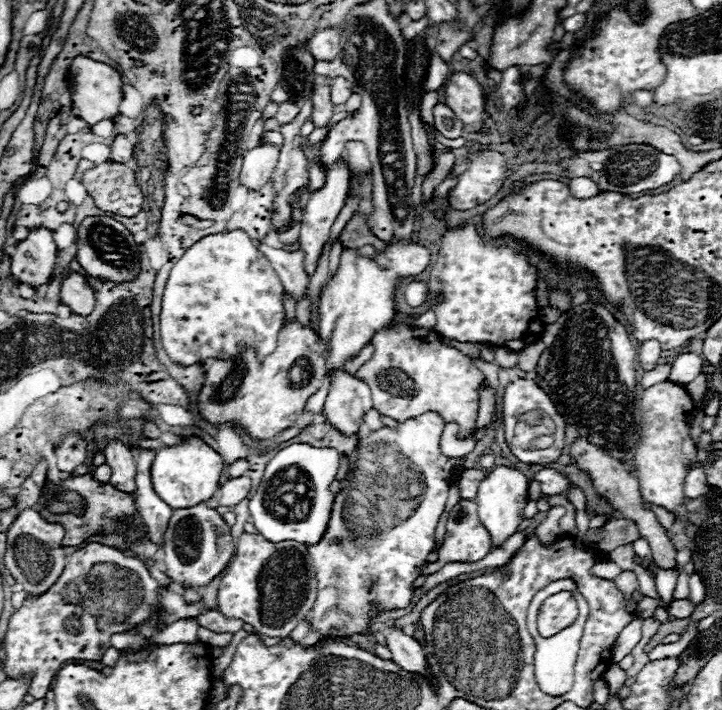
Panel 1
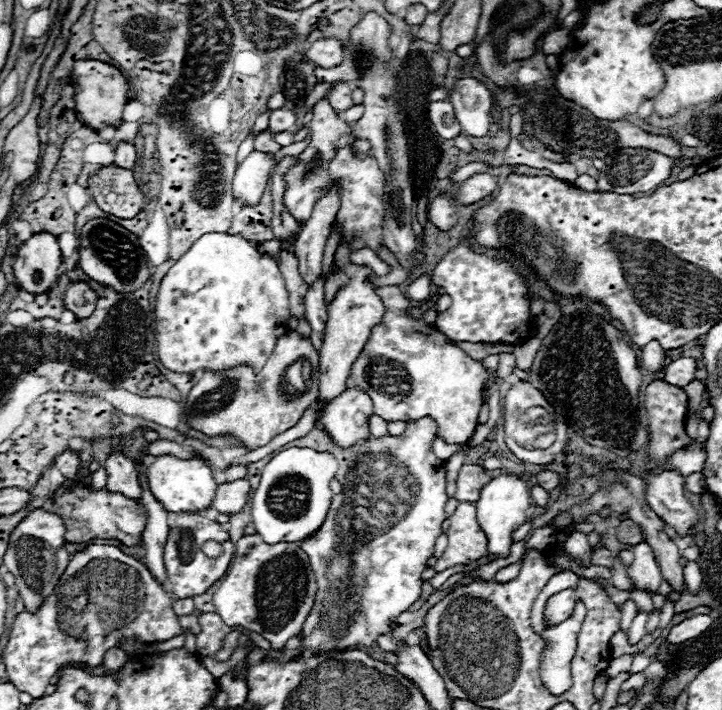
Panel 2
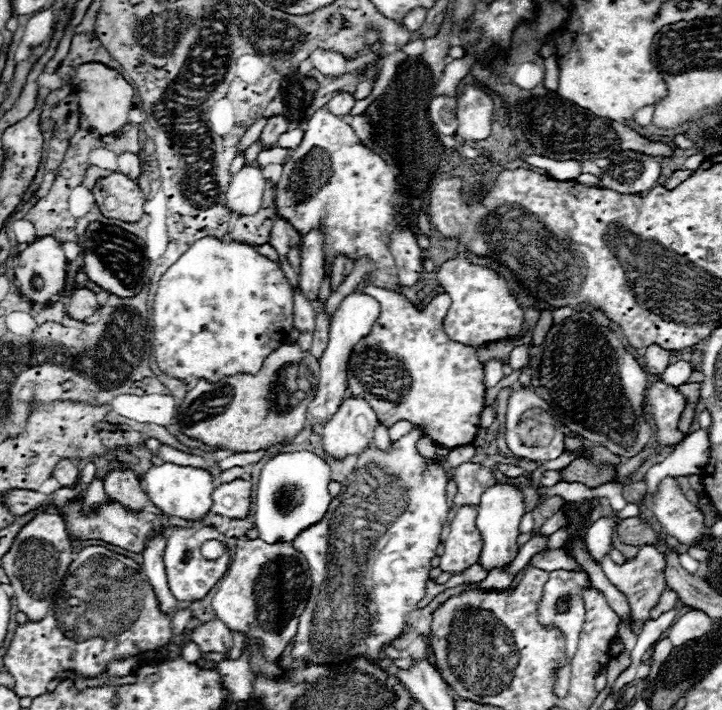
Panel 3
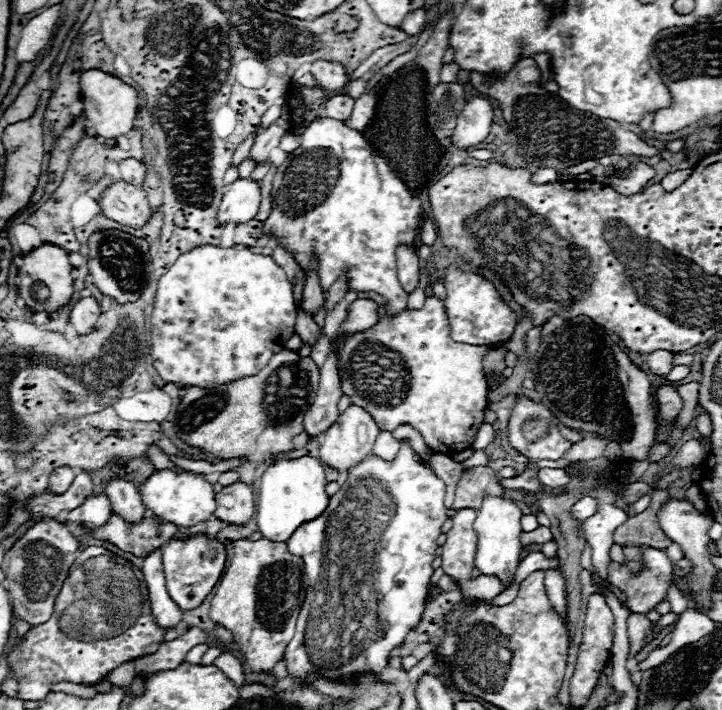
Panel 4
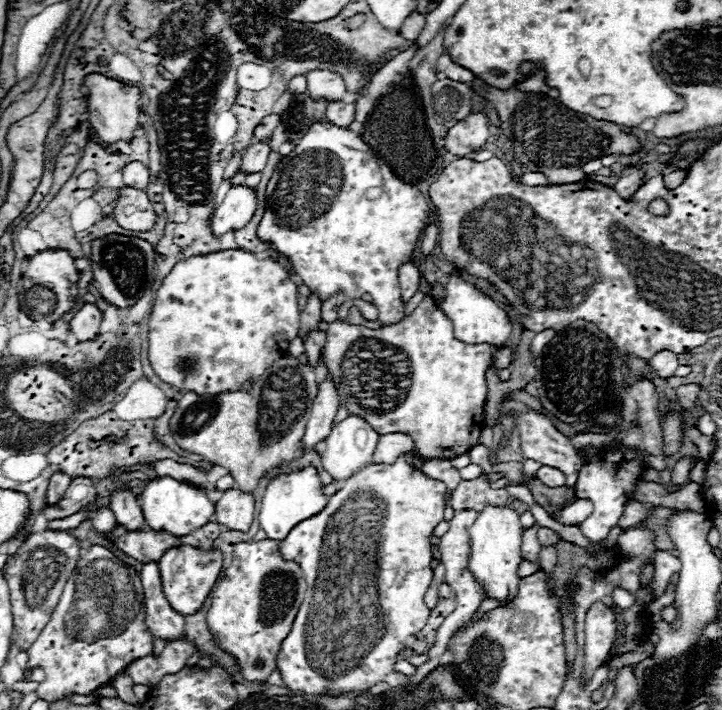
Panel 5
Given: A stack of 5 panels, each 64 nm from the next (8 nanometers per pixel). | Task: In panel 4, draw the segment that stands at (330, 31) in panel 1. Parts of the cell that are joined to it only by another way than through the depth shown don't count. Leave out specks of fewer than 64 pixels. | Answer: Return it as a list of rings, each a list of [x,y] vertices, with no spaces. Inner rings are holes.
[[[316,60],[312,62],[312,74],[316,76],[316,84],[322,90],[338,90],[346,86],[346,70],[342,68],[340,62],[330,62],[330,60]]]

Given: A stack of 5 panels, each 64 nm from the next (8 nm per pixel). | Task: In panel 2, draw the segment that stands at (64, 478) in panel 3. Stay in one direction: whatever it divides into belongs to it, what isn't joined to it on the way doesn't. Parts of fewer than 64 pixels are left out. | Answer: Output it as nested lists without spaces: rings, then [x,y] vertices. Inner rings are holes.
[[[66,450],[62,456],[56,458],[56,468],[68,478],[68,480],[74,480],[78,468],[80,468],[80,458],[78,458],[78,452],[72,452],[72,450]]]

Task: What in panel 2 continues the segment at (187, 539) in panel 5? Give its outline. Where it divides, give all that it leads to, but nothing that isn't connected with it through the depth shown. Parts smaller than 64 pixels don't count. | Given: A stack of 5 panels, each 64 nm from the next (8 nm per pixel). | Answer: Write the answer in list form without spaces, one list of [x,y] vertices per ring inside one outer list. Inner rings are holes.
[[[72,482],[70,488],[60,488],[52,497],[54,509],[52,513],[62,518],[66,526],[66,542],[78,544],[78,542],[88,542],[90,538],[104,538],[104,540],[120,540],[126,546],[134,546],[140,542],[146,526],[146,512],[140,504],[136,504],[130,498],[124,498],[124,494],[114,494],[108,492],[106,488],[102,490],[92,490],[88,484]]]

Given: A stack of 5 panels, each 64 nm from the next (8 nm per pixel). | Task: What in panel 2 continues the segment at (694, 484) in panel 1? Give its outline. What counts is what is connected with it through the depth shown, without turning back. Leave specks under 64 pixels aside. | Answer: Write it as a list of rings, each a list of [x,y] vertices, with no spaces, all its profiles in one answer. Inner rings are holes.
[[[694,472],[694,474],[686,476],[686,492],[690,492],[690,494],[704,494],[706,492],[702,472]]]

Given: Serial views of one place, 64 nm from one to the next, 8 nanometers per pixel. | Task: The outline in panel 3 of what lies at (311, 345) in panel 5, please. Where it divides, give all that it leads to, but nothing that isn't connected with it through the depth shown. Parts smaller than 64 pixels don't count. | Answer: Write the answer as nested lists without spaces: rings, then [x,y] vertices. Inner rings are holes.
[[[292,288],[292,300],[294,300],[294,308],[292,308],[292,314],[294,314],[294,326],[298,330],[314,330],[314,314],[312,314],[312,308],[308,304],[308,298],[302,294],[300,288]]]

